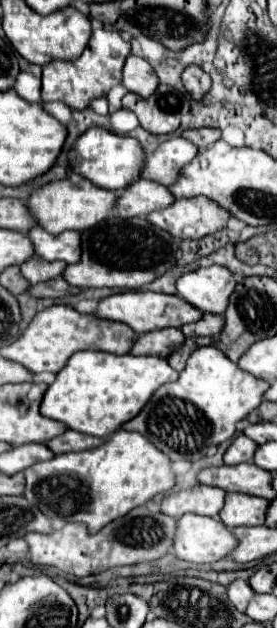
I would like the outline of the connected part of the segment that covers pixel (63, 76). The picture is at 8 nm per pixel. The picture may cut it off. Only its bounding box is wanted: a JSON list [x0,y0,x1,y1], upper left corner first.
[43,29,131,109]

